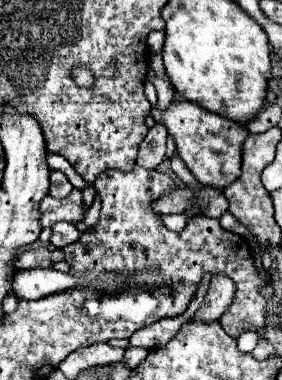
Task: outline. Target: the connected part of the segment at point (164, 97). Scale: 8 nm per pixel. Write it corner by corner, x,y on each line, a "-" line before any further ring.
149,68
149,72
147,72
147,80
153,82
153,86
155,86
157,94
159,94
159,102
157,102
157,106
165,106
165,108
169,108
169,104
171,104
171,100
173,100
173,90
171,90
171,86
169,86
165,80
157,78
155,72
153,72
151,68

